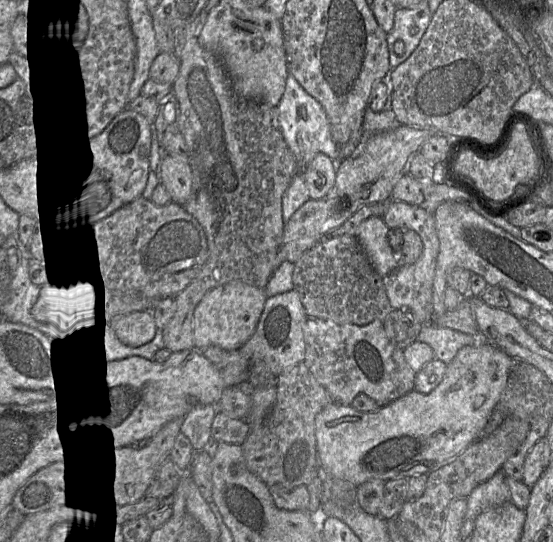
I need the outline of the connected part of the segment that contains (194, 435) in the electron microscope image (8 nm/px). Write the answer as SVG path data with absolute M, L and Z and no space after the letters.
M207 404L194 408L181 419L181 433L190 440L195 452L213 442L211 426L216 413L216 405Z

